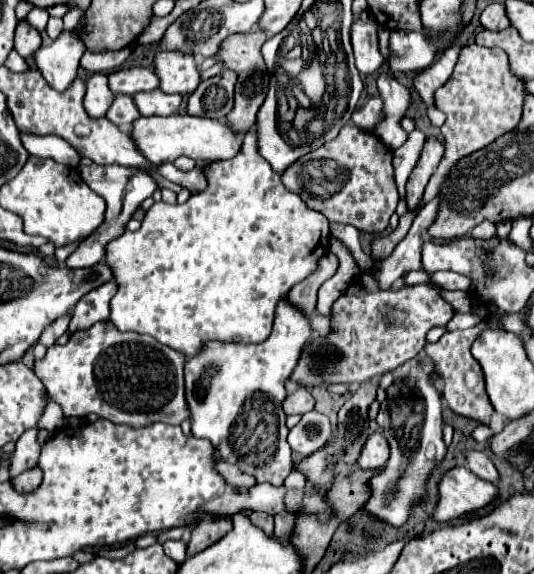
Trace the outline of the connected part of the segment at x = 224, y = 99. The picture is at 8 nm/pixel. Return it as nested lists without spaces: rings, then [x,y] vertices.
[[[225,70],[213,78],[203,80],[197,90],[189,96],[187,112],[201,118],[225,120],[225,116],[233,108],[233,88],[237,82],[237,74]]]

